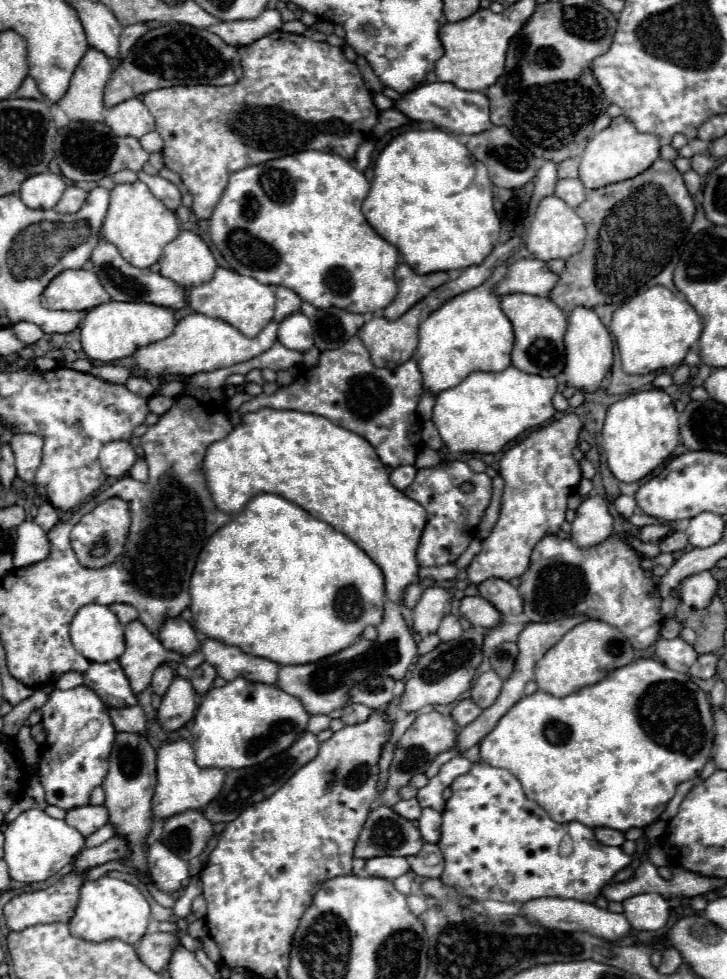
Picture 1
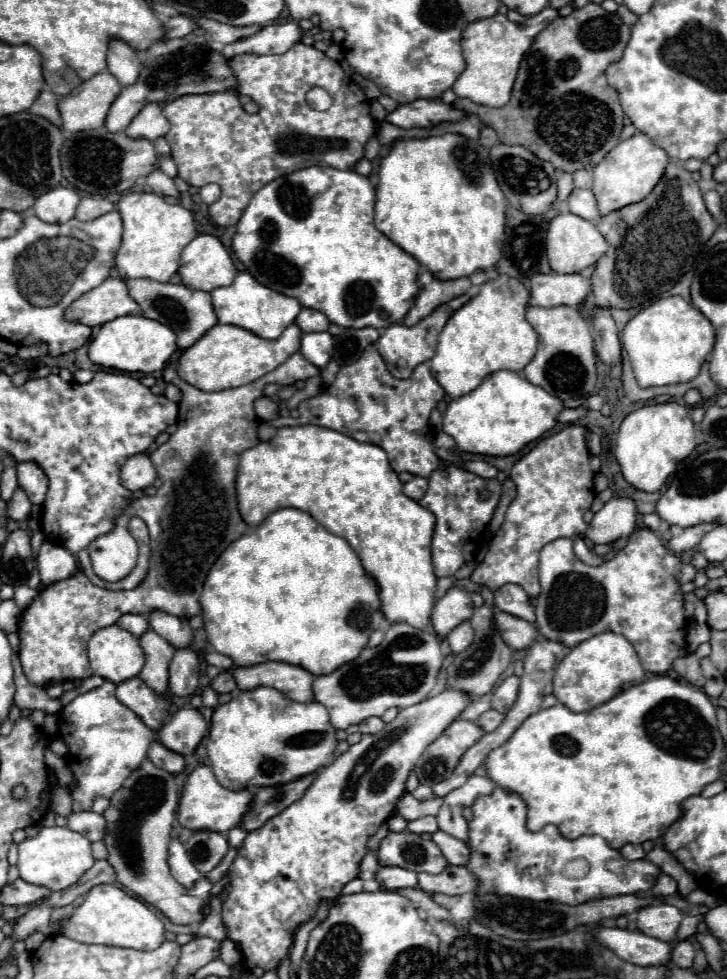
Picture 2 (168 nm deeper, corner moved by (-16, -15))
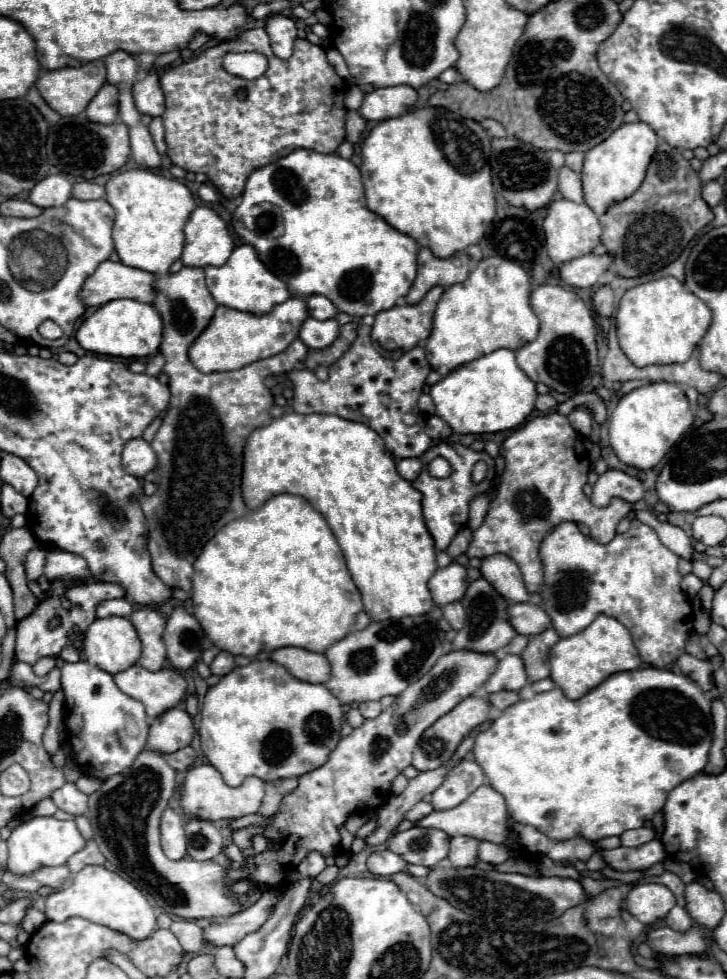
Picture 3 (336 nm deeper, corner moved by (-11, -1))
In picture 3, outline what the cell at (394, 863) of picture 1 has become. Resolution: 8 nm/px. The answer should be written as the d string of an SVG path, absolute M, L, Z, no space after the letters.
M385 849L385 851L375 851L375 853L369 855L367 869L373 875L389 877L389 875L405 871L407 869L407 861L403 861L403 857L399 857L397 853L391 853L389 849Z

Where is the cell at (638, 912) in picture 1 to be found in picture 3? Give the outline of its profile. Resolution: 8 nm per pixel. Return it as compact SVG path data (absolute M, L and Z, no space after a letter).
M643 883L629 891L625 903L633 917L637 917L643 925L651 925L667 917L667 913L675 907L675 897L665 885Z

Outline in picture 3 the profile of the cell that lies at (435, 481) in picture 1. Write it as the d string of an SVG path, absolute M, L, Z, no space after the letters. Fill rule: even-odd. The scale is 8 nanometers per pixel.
M437 443L421 457L421 461L423 461L423 465L429 465L429 461L433 461L435 457L445 457L451 463L451 469L453 469L451 475L445 479L435 479L427 473L427 469L423 469L423 473L413 481L413 487L417 491L421 491L421 495L423 495L423 517L425 517L425 525L427 525L431 537L435 539L435 549L445 551L449 547L449 543L453 541L453 537L461 531L461 527L467 525L471 501L491 487L495 471L493 471L493 459L485 451L477 453L477 451L471 451L469 447L459 445L459 443L455 443L455 445ZM477 461L483 461L487 465L487 477L479 485L475 485L471 481L471 471Z

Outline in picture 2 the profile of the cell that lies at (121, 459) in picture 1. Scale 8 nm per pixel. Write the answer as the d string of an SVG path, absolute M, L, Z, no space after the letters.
M140 453L140 455L132 455L124 463L120 477L122 477L124 487L136 493L136 491L142 491L154 483L156 469L154 469L150 457L146 453Z

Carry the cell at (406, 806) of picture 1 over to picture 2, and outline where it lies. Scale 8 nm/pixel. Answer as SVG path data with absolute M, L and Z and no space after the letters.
M420 817L416 821L410 821L408 827L406 827L410 833L436 833L438 831L438 821L436 817Z

